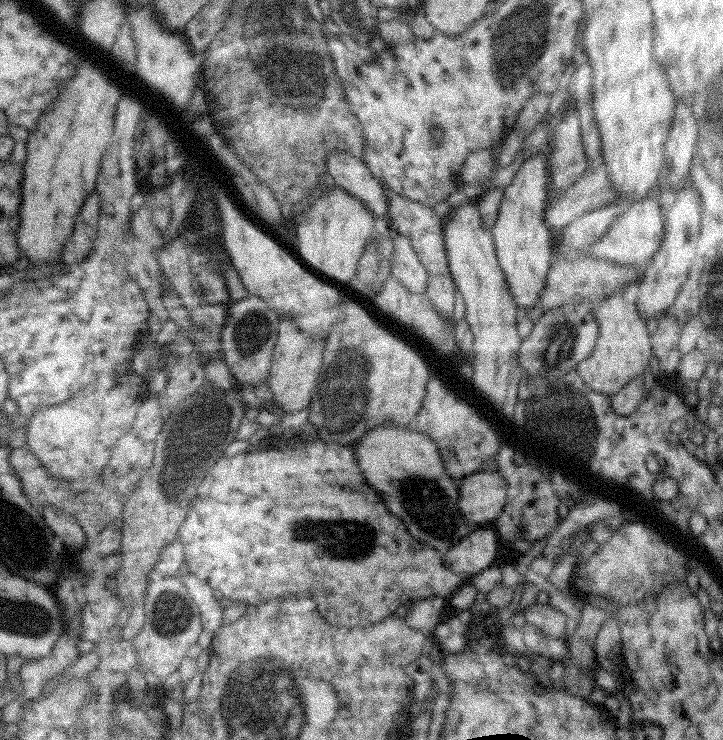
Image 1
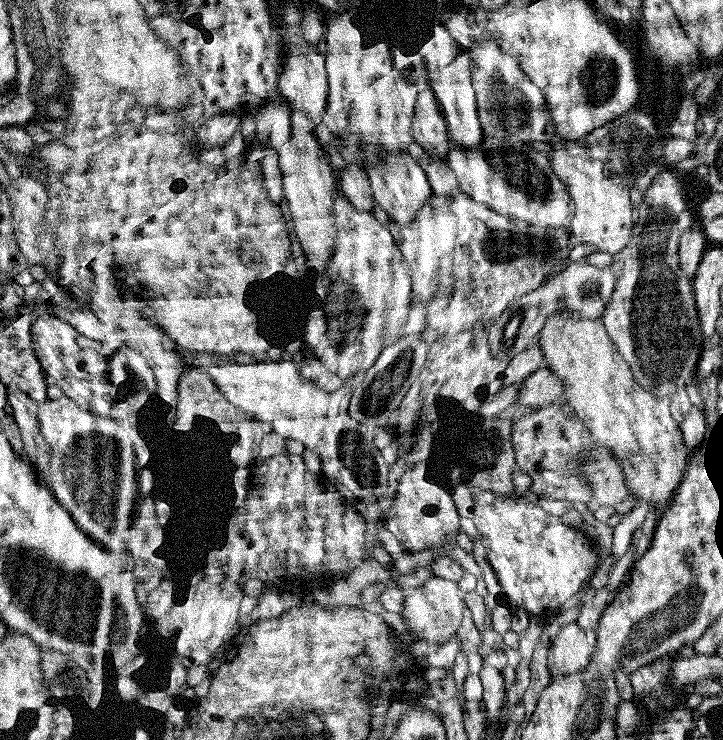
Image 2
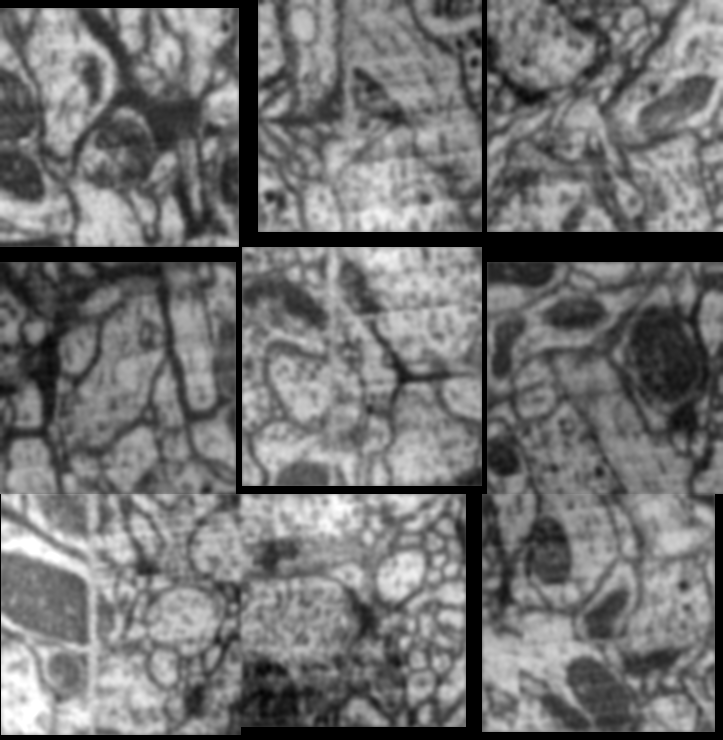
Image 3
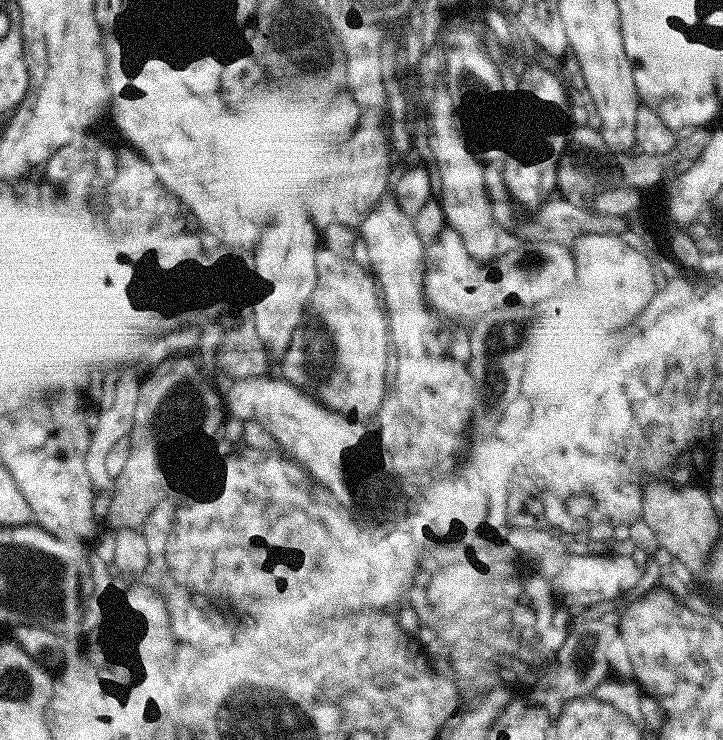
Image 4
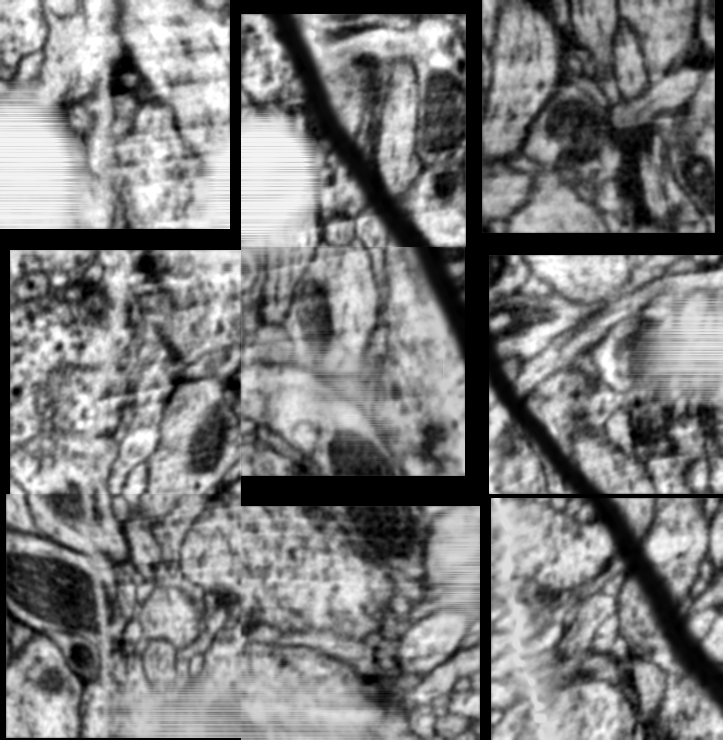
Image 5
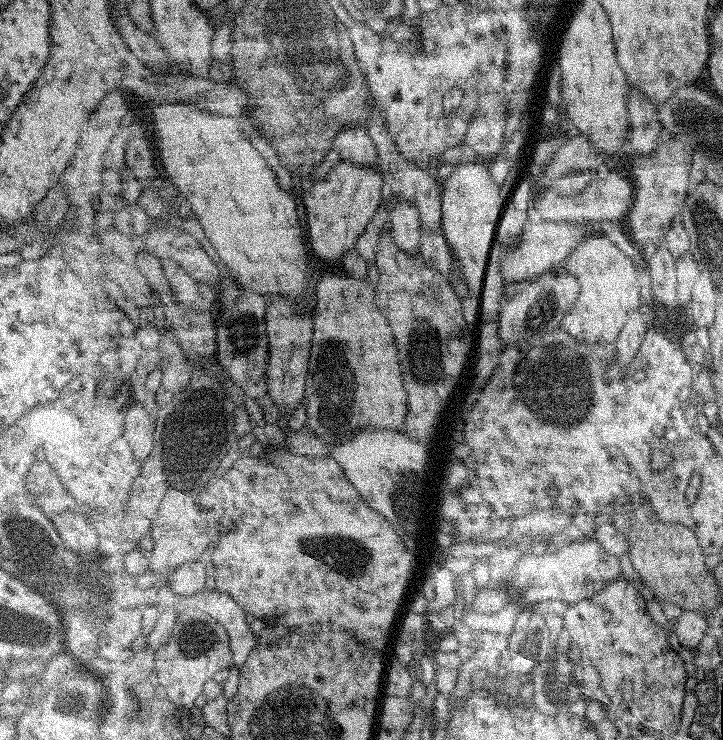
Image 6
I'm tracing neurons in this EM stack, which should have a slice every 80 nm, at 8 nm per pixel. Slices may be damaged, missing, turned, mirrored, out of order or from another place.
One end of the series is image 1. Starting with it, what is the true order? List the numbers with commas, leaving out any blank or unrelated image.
1, 6, 4, 5, 3, 2

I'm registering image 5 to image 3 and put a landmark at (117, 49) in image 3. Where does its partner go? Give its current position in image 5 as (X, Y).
(574, 30)

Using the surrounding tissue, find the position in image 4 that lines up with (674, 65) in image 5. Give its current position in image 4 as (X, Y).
(689, 123)

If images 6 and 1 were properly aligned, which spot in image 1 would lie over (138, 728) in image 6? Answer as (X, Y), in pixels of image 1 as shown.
(121, 710)

